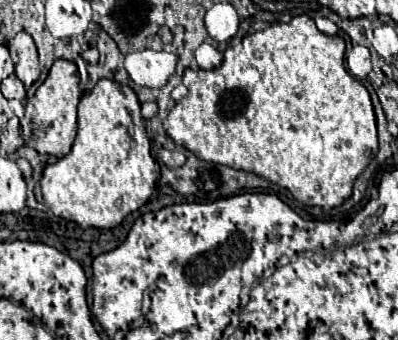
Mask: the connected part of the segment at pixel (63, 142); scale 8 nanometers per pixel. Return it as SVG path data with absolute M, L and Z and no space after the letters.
M55 60L47 80L37 88L35 96L29 98L25 104L25 116L21 120L21 136L25 144L35 148L39 154L51 154L57 158L67 156L78 130L79 100L81 100L81 88L79 88L77 66L69 60Z

